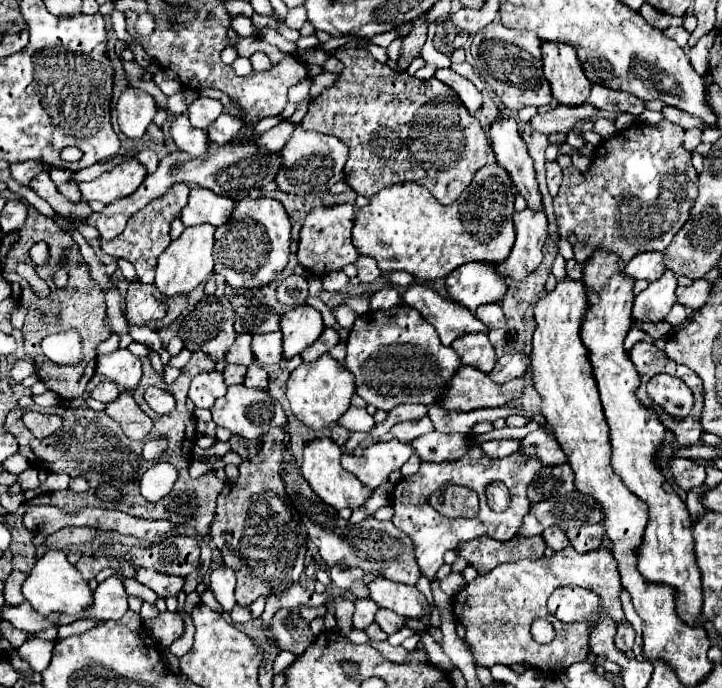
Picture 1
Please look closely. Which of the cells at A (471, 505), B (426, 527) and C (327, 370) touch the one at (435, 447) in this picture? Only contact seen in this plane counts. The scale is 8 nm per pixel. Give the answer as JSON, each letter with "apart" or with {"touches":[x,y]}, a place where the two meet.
{"A":"apart","B":{"touches":[448,460]},"C":"apart"}

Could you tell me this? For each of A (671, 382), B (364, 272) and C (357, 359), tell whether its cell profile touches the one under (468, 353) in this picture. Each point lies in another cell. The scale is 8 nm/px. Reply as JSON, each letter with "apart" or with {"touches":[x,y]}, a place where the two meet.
{"A":"apart","B":"apart","C":{"touches":[457,354]}}

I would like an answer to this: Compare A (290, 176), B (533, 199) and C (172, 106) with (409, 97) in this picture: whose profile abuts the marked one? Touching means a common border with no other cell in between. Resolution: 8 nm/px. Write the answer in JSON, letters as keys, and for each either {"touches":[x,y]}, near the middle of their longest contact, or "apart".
{"A":{"touches":[333,136]},"B":{"touches":[493,152]},"C":"apart"}

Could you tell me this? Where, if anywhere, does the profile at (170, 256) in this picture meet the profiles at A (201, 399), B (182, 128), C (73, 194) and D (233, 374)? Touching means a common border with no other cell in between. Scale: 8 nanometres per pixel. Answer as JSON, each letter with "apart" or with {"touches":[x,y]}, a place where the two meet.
{"A":"apart","B":"apart","C":"apart","D":"apart"}

